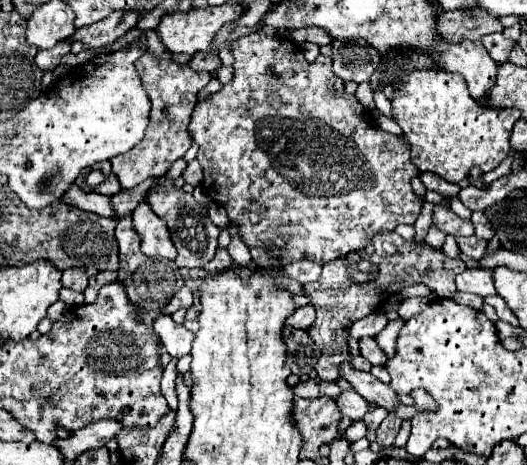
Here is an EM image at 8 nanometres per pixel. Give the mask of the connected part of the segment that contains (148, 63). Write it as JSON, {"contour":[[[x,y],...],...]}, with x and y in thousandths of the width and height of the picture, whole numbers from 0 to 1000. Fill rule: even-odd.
{"contour":[[[268,118],[256,131],[260,157],[279,191],[279,204],[290,222],[283,273],[264,312],[249,320],[249,329],[226,333],[211,342],[214,372],[222,376],[233,406],[252,406],[256,398],[271,394],[283,381],[309,381],[317,363],[351,333],[351,325],[362,316],[362,295],[355,286],[355,269],[362,256],[362,239],[374,226],[374,200],[400,174],[397,157],[370,157],[359,140],[340,140],[324,131],[321,123],[290,123],[290,118]]]}

